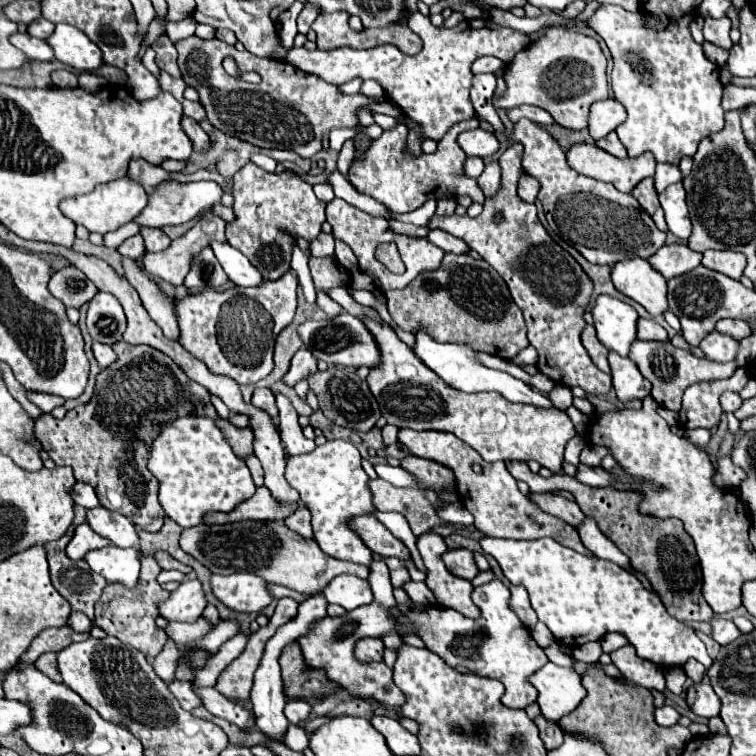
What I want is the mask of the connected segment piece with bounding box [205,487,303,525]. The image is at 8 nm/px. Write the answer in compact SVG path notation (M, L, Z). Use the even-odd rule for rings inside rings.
M265 487L257 489L257 493L245 501L245 505L239 505L233 509L233 513L217 513L217 517L209 517L209 525L213 523L233 523L233 521L245 521L245 519L259 519L259 521L283 521L291 513L295 513L303 505L303 501L297 503L281 503L277 501L271 491Z

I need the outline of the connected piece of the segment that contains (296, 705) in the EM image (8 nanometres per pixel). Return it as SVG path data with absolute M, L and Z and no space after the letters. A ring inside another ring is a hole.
M287 701L283 713L285 717L289 719L289 723L297 725L297 723L303 723L307 717L309 717L309 711L311 711L311 705L303 703L303 701Z

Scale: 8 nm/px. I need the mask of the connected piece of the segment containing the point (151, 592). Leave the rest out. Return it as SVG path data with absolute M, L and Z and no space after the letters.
M139 553L139 561L141 561L141 573L139 573L139 581L135 587L129 589L121 583L107 583L107 587L103 589L103 595L99 597L99 601L95 605L93 625L101 627L107 635L113 635L123 643L137 647L141 653L155 657L161 653L161 649L167 641L167 635L163 633L163 629L159 629L155 625L155 619L159 617L157 601L163 601L165 597L169 597L169 591L165 591L157 583L157 575L159 575L161 567L157 565L155 557Z

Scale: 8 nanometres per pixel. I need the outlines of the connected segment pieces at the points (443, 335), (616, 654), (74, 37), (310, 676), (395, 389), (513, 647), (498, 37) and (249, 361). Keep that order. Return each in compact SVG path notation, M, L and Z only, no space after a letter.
M445 253L441 269L423 271L405 289L389 291L385 297L393 321L405 331L421 321L439 341L461 341L501 359L515 359L529 345L521 309L513 303L501 275L483 259Z
M623 645L617 651L613 651L611 659L627 681L633 681L645 689L657 689L661 693L665 691L663 669L653 665L651 661L637 657L637 653L633 653L631 645Z
M55 25L55 31L49 35L47 43L53 49L57 61L75 69L93 71L103 65L97 45L93 45L93 41L89 41L89 37L85 37L85 33L81 33L73 25Z
M297 643L285 645L285 649L279 655L279 665L285 681L285 689L289 695L295 697L319 697L319 695L333 695L339 687L327 681L325 671L305 669L301 649Z
M363 317L361 319L367 327L367 331L373 335L379 351L381 361L369 371L367 383L373 393L373 397L379 403L381 415L387 419L387 423L395 427L409 427L415 431L447 431L455 433L463 443L473 447L487 463L493 461L531 461L535 459L541 467L547 467L551 473L561 471L563 463L563 449L571 437L575 437L575 429L571 419L565 411L551 409L551 407L535 407L535 405L523 405L523 403L511 403L499 393L465 393L459 389L453 389L451 385L445 385L441 377L437 377L431 369L425 369L417 357L413 357L413 351L395 335L395 331L375 319Z
M491 581L473 591L471 599L481 609L479 619L467 619L461 613L443 605L421 605L415 601L397 603L397 621L411 625L413 633L425 643L425 649L439 655L449 667L459 673L471 673L479 677L499 679L505 685L501 703L505 707L525 709L537 699L537 691L527 683L529 673L547 663L543 649L533 641L529 629L525 629L509 607L509 589L501 581Z
M419 11L409 17L409 29L423 39L423 49L415 57L403 55L393 45L381 45L367 51L355 51L351 47L339 47L331 51L307 51L305 47L293 47L287 53L285 61L335 85L343 85L355 77L361 77L363 81L377 81L383 87L385 95L391 99L391 103L395 103L405 113L405 117L409 117L421 127L419 131L409 127L407 135L407 153L419 157L423 153L423 139L441 141L441 137L453 123L473 117L473 105L469 101L471 63L481 55L493 55L508 64L515 57L515 53L519 53L531 43L531 39L521 31L513 31L493 23L491 19L473 19L471 25L469 21L461 21L453 29L439 29L433 27L429 17L421 15Z
M287 273L277 281L265 281L257 287L231 287L227 291L205 289L183 299L173 299L179 321L179 343L215 375L225 375L239 385L257 383L267 377L273 363L277 335L293 321L297 307L297 277Z

